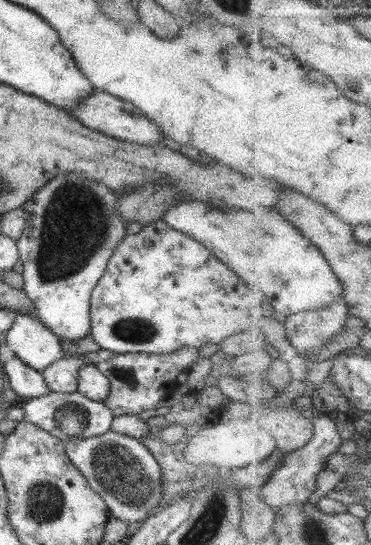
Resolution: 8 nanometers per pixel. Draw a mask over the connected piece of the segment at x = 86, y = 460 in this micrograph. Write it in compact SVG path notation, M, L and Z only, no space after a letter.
M107 429L97 437L67 439L64 444L64 453L71 461L71 464L83 475L91 490L101 497L108 510L109 517L118 518L133 528L137 522L142 523L147 517L161 508L161 469L149 449L141 444L138 439Z

